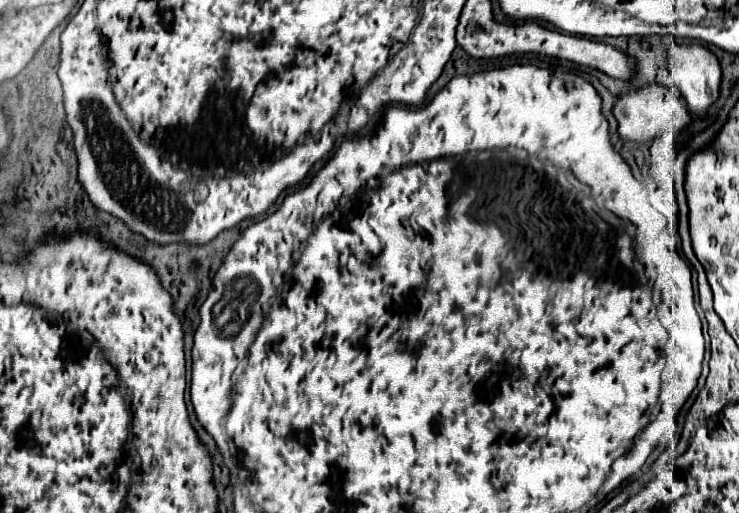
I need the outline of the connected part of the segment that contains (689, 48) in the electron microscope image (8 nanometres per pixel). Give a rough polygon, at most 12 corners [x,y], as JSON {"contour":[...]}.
{"contour":[[672,44],[670,78],[688,108],[704,112],[720,62],[702,44]]}

